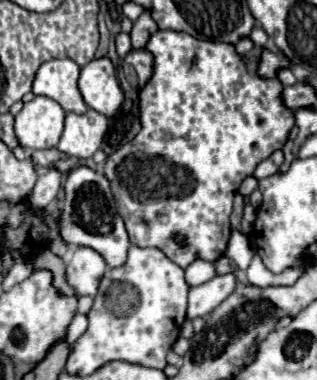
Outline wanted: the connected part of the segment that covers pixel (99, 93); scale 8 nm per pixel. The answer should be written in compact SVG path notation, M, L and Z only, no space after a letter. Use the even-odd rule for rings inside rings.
M108 57L92 59L88 65L84 65L80 69L78 87L86 105L106 117L114 115L124 101L114 65Z

